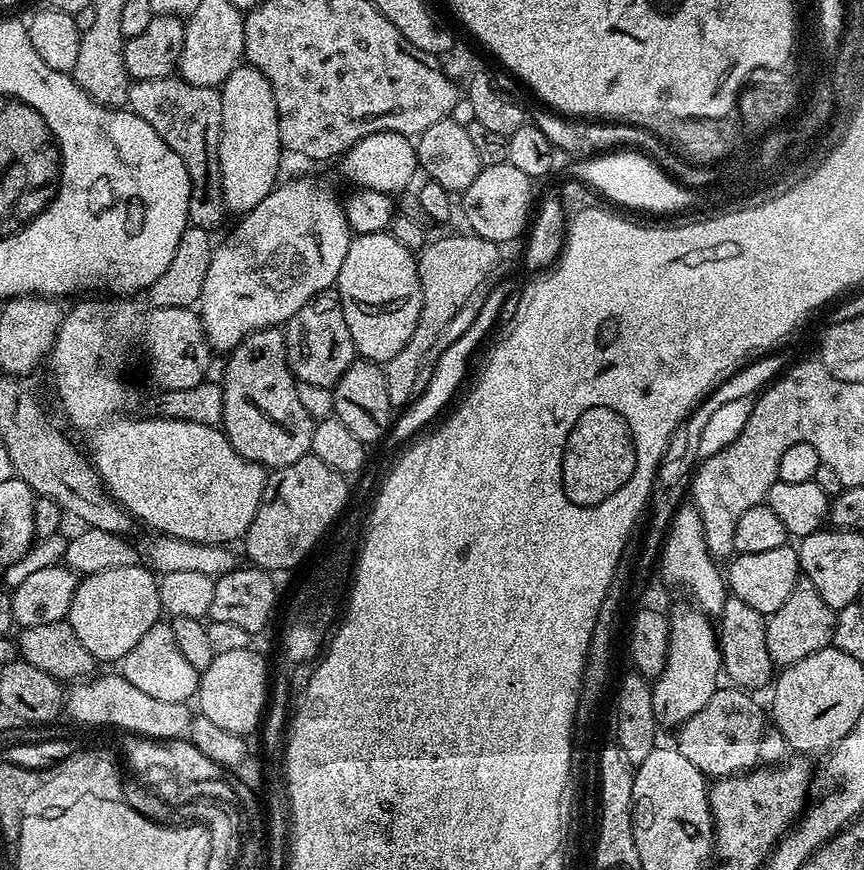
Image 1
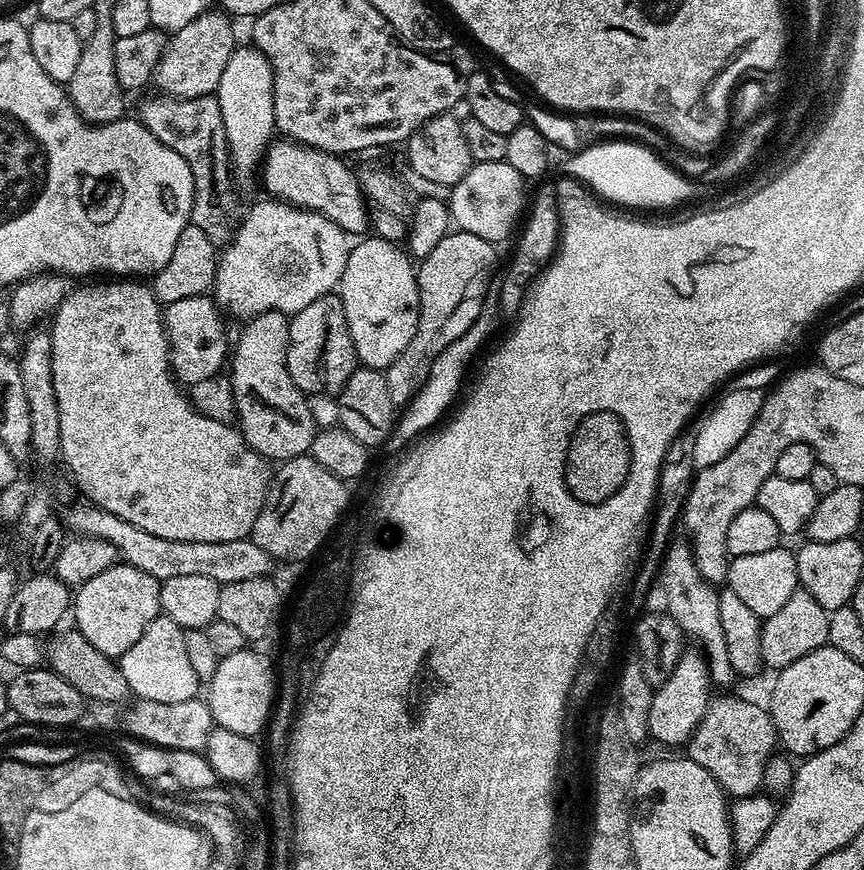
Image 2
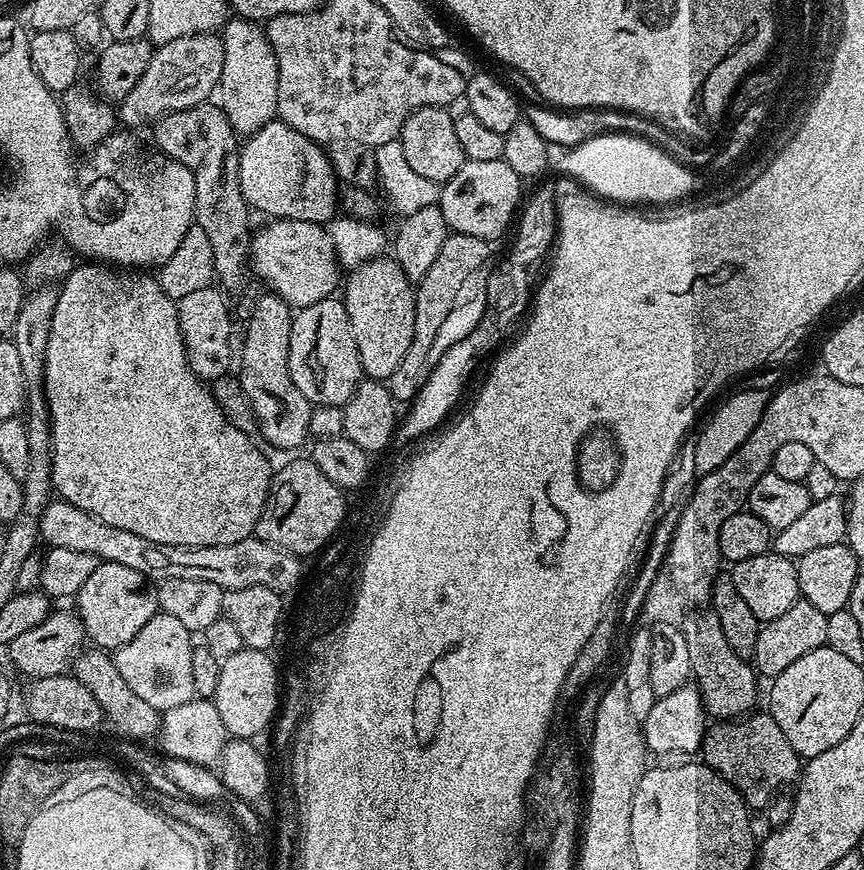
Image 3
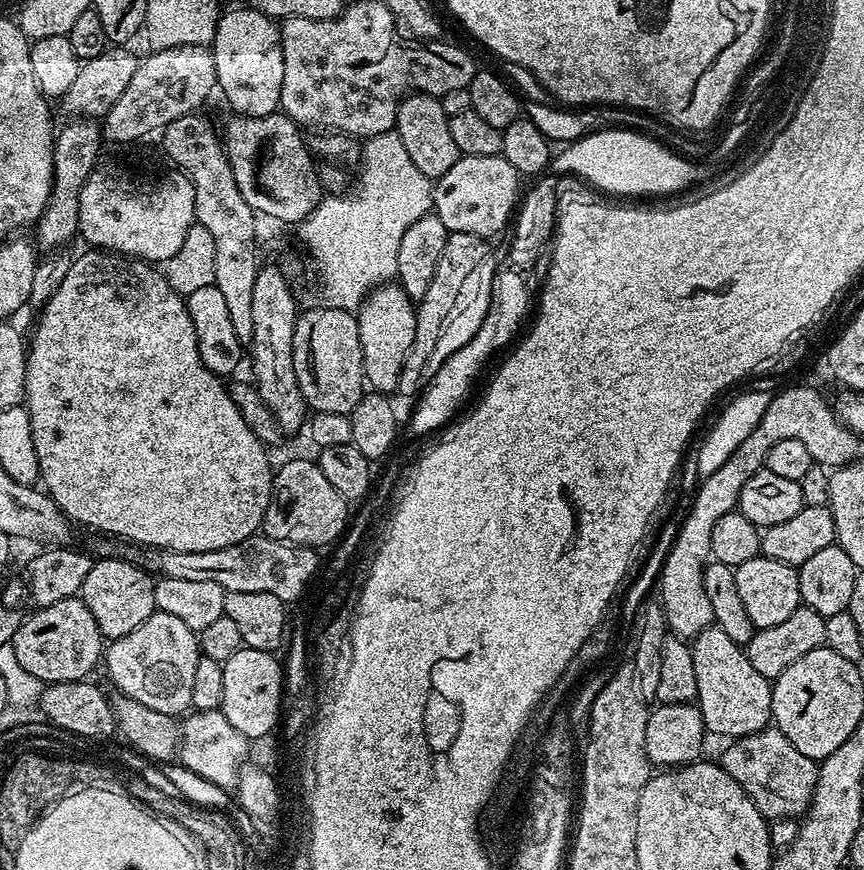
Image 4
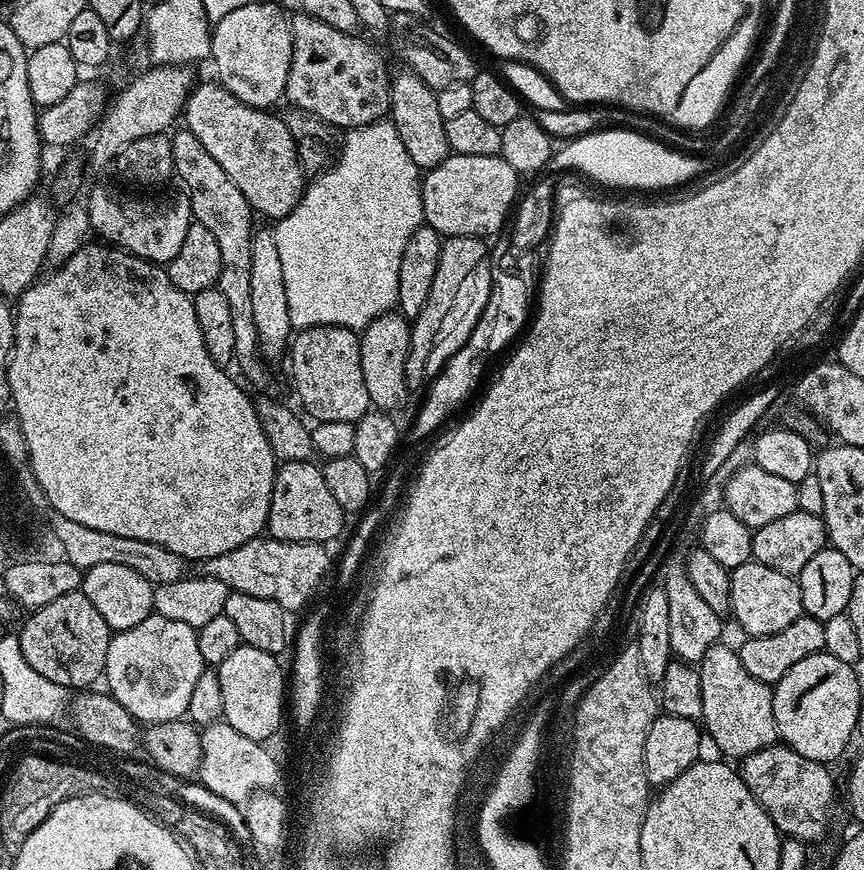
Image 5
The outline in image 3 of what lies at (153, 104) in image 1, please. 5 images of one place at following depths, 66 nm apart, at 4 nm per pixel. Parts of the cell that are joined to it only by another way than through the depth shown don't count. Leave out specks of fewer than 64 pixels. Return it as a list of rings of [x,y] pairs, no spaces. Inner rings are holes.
[[[205,102],[171,112],[155,121],[155,147],[172,160],[182,162],[194,174],[194,222],[206,230],[210,246],[214,249],[214,270],[219,287],[236,288],[244,280],[244,271],[250,268],[253,233],[248,232],[249,204],[244,201],[238,178],[240,153],[238,136],[232,131],[223,108]]]

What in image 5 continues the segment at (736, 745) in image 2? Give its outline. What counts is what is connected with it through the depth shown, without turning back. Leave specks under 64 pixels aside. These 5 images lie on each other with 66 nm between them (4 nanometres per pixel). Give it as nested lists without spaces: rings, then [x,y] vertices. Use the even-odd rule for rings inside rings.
[[[783,742],[743,757],[742,764],[742,775],[750,794],[758,798],[781,834],[803,842],[823,838],[832,816],[832,799],[836,796],[836,784],[828,773],[828,764],[802,758],[802,754]]]

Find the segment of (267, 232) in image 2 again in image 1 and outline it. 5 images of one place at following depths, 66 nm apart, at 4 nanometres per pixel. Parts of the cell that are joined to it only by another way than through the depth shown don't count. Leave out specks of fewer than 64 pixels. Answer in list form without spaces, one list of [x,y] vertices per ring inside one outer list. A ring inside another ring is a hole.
[[[288,180],[277,183],[270,194],[266,194],[266,198],[262,198],[262,202],[258,202],[258,206],[254,206],[254,210],[243,213],[239,217],[240,225],[225,238],[224,241],[217,243],[212,250],[210,258],[210,270],[206,270],[206,282],[202,282],[202,294],[198,305],[198,315],[204,333],[209,344],[217,353],[227,354],[232,349],[237,348],[241,342],[246,339],[251,332],[258,331],[259,328],[275,328],[277,326],[287,325],[290,318],[294,318],[294,314],[298,314],[298,310],[302,310],[302,306],[306,306],[306,302],[310,302],[316,296],[325,295],[335,285],[338,278],[338,270],[342,270],[342,261],[346,258],[346,250],[350,246],[352,236],[348,226],[348,220],[344,217],[343,203],[328,188],[323,188],[316,180]]]

